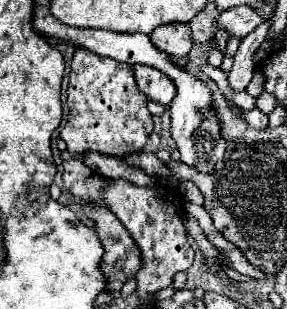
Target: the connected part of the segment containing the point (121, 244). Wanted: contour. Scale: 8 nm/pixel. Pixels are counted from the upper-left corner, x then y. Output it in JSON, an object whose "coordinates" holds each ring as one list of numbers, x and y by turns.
{"coordinates":[[88,209,88,215,96,223,94,229,104,245,102,269,108,277,108,291,118,291,140,269,140,247,108,209]]}

